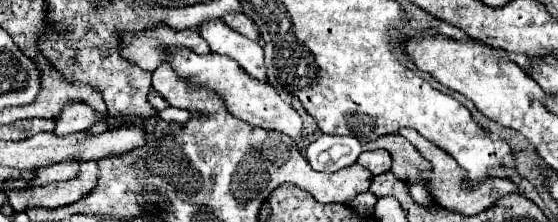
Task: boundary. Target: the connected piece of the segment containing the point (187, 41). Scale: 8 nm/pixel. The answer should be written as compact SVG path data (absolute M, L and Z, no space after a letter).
M156 27L152 31L136 33L124 39L124 59L140 65L146 71L154 71L166 61L166 51L174 47L186 47L194 53L208 53L210 47L198 29L186 29L176 33L168 27Z

